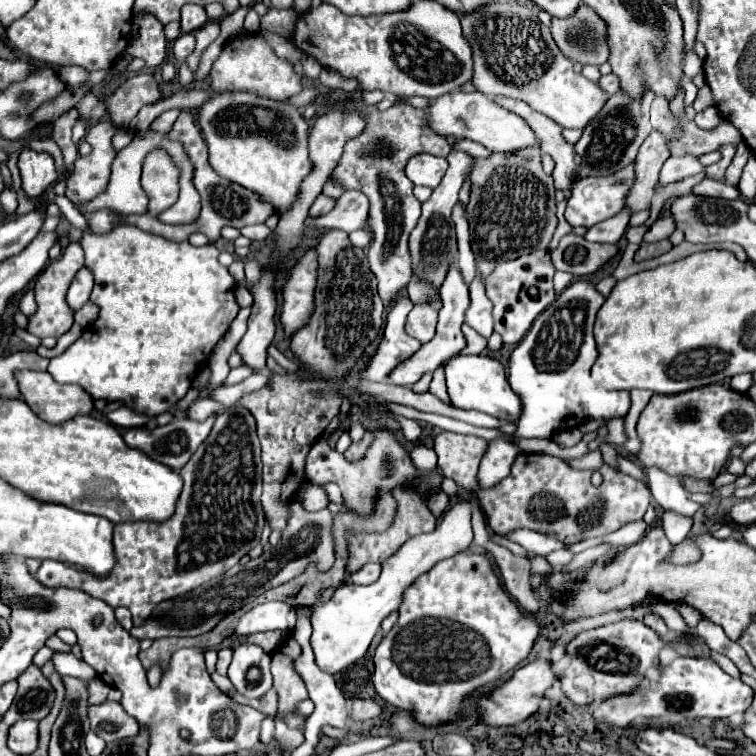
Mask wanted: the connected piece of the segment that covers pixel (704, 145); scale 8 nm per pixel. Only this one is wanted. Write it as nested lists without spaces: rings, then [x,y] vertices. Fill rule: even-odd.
[[[722,120],[712,130],[702,130],[694,122],[684,122],[684,136],[678,140],[678,144],[668,144],[668,148],[674,156],[700,156],[718,150],[724,145],[737,144],[741,140],[742,135],[738,129],[727,120]]]

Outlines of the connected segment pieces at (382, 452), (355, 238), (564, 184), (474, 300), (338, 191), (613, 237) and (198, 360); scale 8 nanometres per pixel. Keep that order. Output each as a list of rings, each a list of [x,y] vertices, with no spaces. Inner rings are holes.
[[[378,430],[376,432],[376,440],[374,444],[368,448],[366,458],[358,460],[358,462],[348,462],[342,454],[338,454],[326,440],[318,440],[314,444],[314,448],[308,452],[306,456],[306,480],[314,482],[314,484],[324,484],[324,482],[336,482],[342,490],[344,502],[354,508],[356,512],[370,512],[372,504],[376,500],[376,494],[382,486],[386,488],[394,488],[396,484],[402,484],[406,480],[414,478],[414,464],[408,456],[408,452],[394,440],[392,432],[388,430]]]
[[[356,230],[350,234],[350,240],[354,246],[360,246],[360,248],[366,248],[372,240],[372,232],[370,230]]]
[[[494,98],[494,102],[498,102],[506,110],[518,114],[520,118],[524,118],[528,122],[528,126],[534,130],[536,138],[540,140],[540,150],[548,152],[554,158],[556,168],[552,172],[552,178],[556,182],[556,190],[562,190],[564,198],[568,200],[572,196],[572,184],[574,184],[572,176],[574,176],[576,164],[574,164],[574,148],[572,148],[572,144],[568,144],[562,138],[562,128],[554,120],[550,120],[548,116],[532,110],[522,100]]]
[[[476,274],[476,278],[470,284],[470,308],[466,310],[466,324],[470,324],[484,338],[490,338],[490,334],[494,330],[492,302],[486,296],[484,282],[482,282],[480,274]]]
[[[332,176],[328,179],[328,182],[323,188],[323,193],[328,196],[328,198],[333,198],[334,200],[337,200],[341,197],[341,195],[344,193],[344,188],[341,184],[338,184]]]
[[[624,206],[616,216],[612,216],[612,218],[608,218],[608,220],[604,220],[604,222],[598,222],[598,224],[594,224],[588,232],[586,232],[586,240],[590,240],[590,242],[606,242],[606,244],[616,244],[620,238],[622,238],[622,234],[626,232],[626,228],[628,228],[628,220],[630,220],[630,208],[628,206]]]
[[[120,224],[116,226],[114,230],[106,232],[106,234],[84,234],[82,240],[80,240],[82,248],[84,248],[84,254],[86,254],[86,266],[92,270],[94,274],[94,290],[90,294],[90,300],[100,308],[100,314],[98,314],[98,320],[94,324],[90,324],[84,334],[66,350],[62,352],[60,356],[52,358],[50,360],[50,366],[48,366],[48,372],[52,374],[52,378],[60,384],[78,384],[82,386],[94,400],[102,398],[106,402],[124,402],[124,406],[132,408],[134,412],[138,414],[146,414],[146,416],[160,416],[164,412],[172,412],[174,406],[186,396],[186,393],[190,389],[195,377],[197,376],[198,368],[204,366],[216,344],[228,334],[230,330],[230,324],[232,320],[238,316],[240,312],[240,306],[234,298],[234,288],[236,288],[236,280],[232,278],[232,274],[228,272],[228,268],[224,268],[220,262],[218,262],[218,254],[220,250],[214,246],[214,244],[206,244],[206,246],[192,246],[190,242],[172,242],[172,240],[166,240],[162,236],[156,236],[152,232],[144,232],[140,230],[138,226],[132,226],[132,224]]]

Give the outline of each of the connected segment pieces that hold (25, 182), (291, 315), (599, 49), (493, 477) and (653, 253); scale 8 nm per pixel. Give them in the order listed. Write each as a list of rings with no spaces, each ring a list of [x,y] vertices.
[[[24,148],[18,158],[18,168],[22,176],[22,190],[26,196],[42,196],[48,186],[52,186],[60,174],[54,166],[54,160],[46,152],[34,152]]]
[[[308,250],[290,270],[288,282],[284,284],[284,304],[280,322],[286,334],[294,334],[314,310],[314,288],[316,288],[316,250]]]
[[[580,4],[568,18],[552,18],[550,32],[562,54],[572,62],[600,66],[610,56],[608,26],[588,4]]]
[[[492,440],[480,462],[480,472],[478,472],[480,484],[484,488],[488,488],[488,486],[494,486],[498,480],[506,478],[510,472],[510,466],[518,454],[520,454],[520,450],[514,444],[510,444],[506,440]]]
[[[666,238],[666,240],[660,240],[660,242],[642,242],[634,260],[648,260],[648,258],[656,258],[664,252],[672,250],[672,242]]]

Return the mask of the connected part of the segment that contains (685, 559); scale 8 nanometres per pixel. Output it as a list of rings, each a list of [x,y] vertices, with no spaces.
[[[688,536],[684,542],[674,546],[670,562],[674,562],[674,564],[690,564],[694,560],[698,560],[698,548],[694,548],[694,544],[690,542],[690,536]]]

